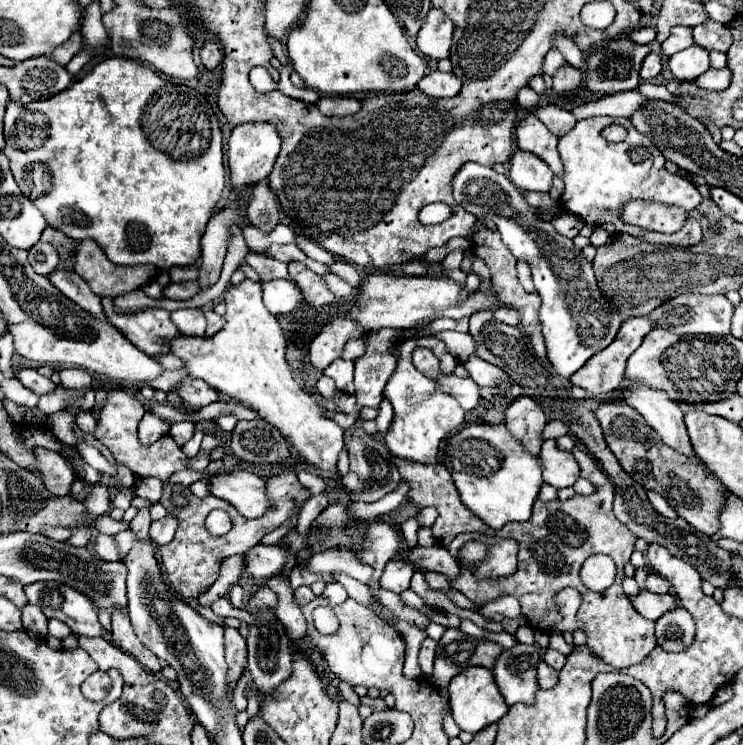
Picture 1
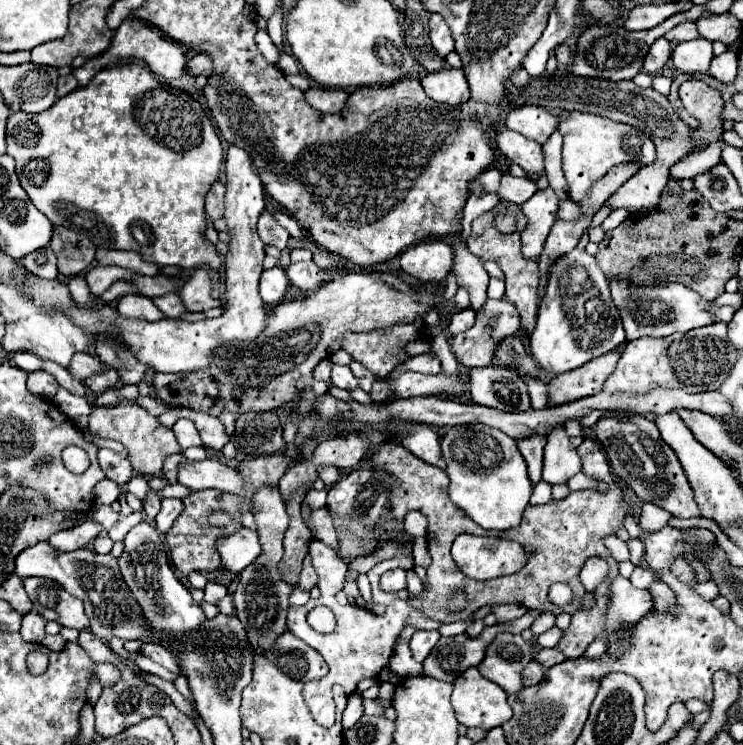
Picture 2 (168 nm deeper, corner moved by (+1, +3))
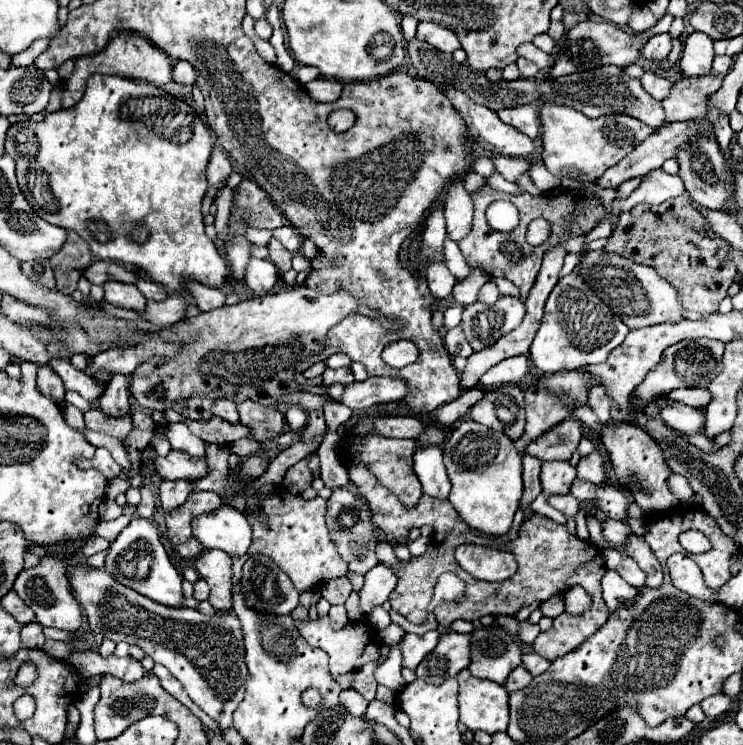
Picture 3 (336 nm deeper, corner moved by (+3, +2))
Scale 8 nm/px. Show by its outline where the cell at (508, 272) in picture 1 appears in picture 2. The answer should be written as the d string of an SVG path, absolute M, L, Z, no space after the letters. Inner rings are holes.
M499 203L497 207L493 207L489 213L477 217L473 221L473 227L471 227L471 237L467 239L467 247L473 255L477 255L479 259L489 259L489 261L495 261L499 265L499 269L503 271L505 275L505 285L507 285L507 293L505 293L505 299L511 301L519 313L521 313L521 329L531 335L533 329L535 329L535 319L537 319L537 303L539 303L539 269L537 269L537 263L533 261L525 261L523 255L521 255L521 237L519 233L499 233L493 225L495 221L495 215L499 213L507 213L507 215L515 215L517 217L517 227L523 229L525 227L525 215L521 213L519 205L507 205L507 203Z

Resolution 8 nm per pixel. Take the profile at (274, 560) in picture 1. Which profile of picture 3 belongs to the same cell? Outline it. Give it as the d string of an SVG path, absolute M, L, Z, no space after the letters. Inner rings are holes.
M227 504L211 514L193 518L193 536L205 548L219 548L231 556L241 556L251 546L251 526L245 514Z

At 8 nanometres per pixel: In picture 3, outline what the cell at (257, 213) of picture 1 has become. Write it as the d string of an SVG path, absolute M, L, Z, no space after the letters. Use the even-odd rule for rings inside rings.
M271 238L271 242L269 242L269 260L271 260L281 272L287 272L287 270L291 268L291 258L293 258L293 254L291 254L289 250L285 250L285 246L283 246L279 240Z

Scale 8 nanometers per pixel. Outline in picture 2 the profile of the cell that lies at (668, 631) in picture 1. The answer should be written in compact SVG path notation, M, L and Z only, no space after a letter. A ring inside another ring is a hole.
M655 581L649 587L649 591L651 591L653 601L655 601L655 611L663 611L663 613L671 613L671 615L675 615L679 611L675 593L663 581Z

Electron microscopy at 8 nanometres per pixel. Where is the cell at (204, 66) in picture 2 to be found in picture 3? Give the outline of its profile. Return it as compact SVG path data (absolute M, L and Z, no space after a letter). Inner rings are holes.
M185 60L175 62L173 80L177 84L195 84L195 68L189 62L185 62Z

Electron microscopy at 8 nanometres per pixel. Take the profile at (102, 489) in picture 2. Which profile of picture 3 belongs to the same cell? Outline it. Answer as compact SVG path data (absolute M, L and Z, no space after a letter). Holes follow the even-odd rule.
M113 478L109 480L109 486L107 486L107 498L115 498L119 492L127 492L131 488L129 480L127 478Z

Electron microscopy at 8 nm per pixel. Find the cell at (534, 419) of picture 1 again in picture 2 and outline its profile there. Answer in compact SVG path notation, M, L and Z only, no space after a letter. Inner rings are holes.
M533 435L525 439L517 439L517 447L529 467L529 477L533 485L541 481L541 461L543 461L543 447L545 447L545 437L543 435Z

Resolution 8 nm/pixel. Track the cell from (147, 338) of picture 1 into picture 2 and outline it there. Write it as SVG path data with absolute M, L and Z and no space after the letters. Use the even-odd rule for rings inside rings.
M127 295L117 301L117 313L125 319L137 319L137 321L159 321L165 319L165 315L153 305L149 297L141 295Z

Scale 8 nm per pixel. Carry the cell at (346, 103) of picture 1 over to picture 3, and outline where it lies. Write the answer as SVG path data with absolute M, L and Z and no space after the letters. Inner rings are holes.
M317 78L309 84L305 84L307 94L317 100L317 102L335 102L341 96L343 84L337 80L327 80L327 78Z

